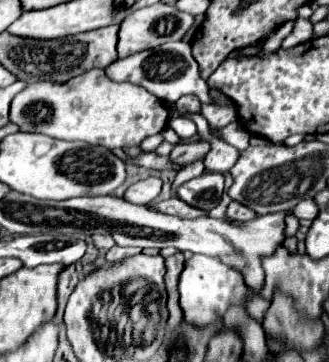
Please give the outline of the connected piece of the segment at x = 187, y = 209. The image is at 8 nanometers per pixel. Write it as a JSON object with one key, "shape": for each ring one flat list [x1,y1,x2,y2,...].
{"shape":[[172,197,172,199,166,199,166,201,158,201,158,203,150,203,148,207,152,209,158,209,162,213,168,213,168,215,176,215,176,217,184,217,184,219,194,219,194,217,200,217,200,215,206,215,204,211,200,209,194,209,190,205,186,205,184,201]]}

